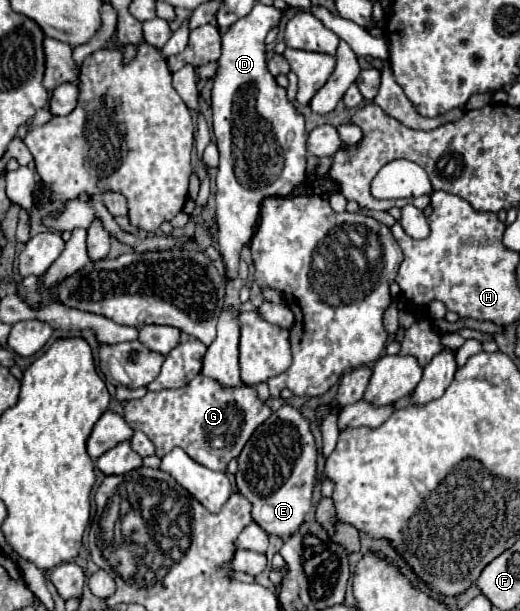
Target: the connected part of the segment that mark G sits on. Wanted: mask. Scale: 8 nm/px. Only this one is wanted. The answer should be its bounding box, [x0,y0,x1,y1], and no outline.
[124,375,272,471]

